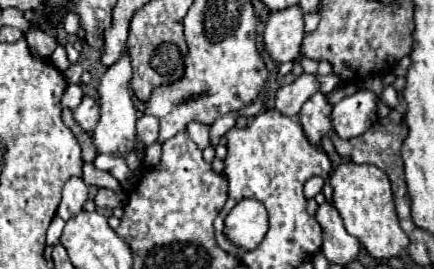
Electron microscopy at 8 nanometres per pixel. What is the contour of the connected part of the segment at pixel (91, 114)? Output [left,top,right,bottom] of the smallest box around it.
[74,97,100,133]

